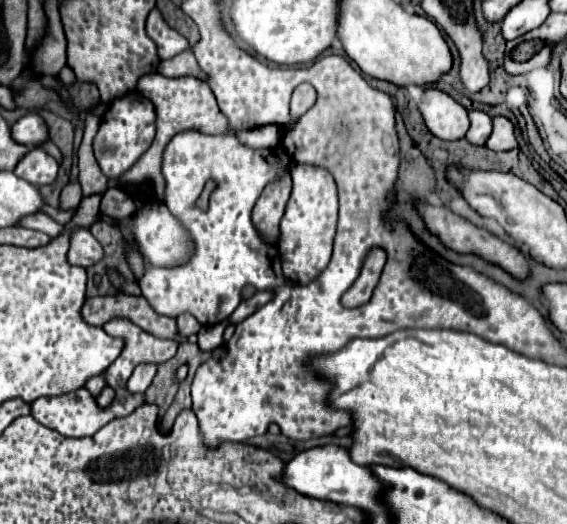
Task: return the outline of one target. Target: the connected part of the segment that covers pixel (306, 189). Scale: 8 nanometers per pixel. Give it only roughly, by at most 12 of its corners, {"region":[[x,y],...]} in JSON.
{"region":[[292,164],[280,258],[288,282],[330,262],[338,192],[320,166]]}

